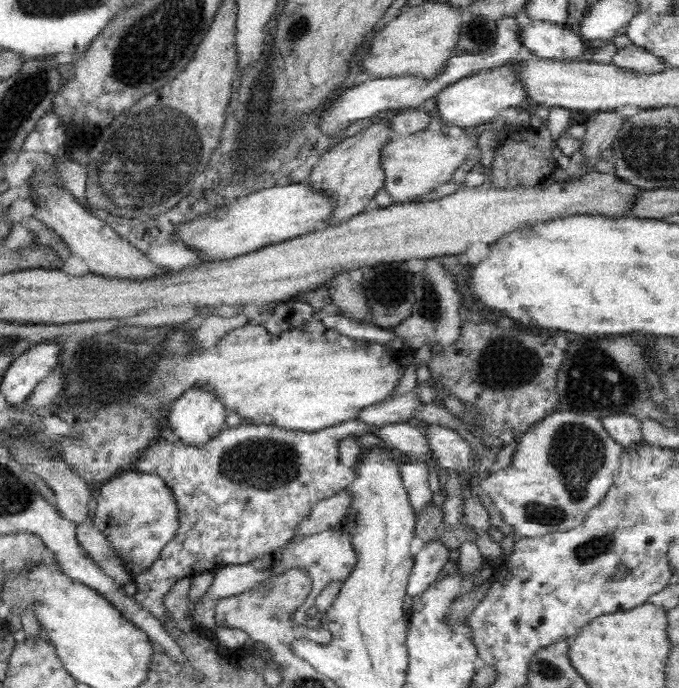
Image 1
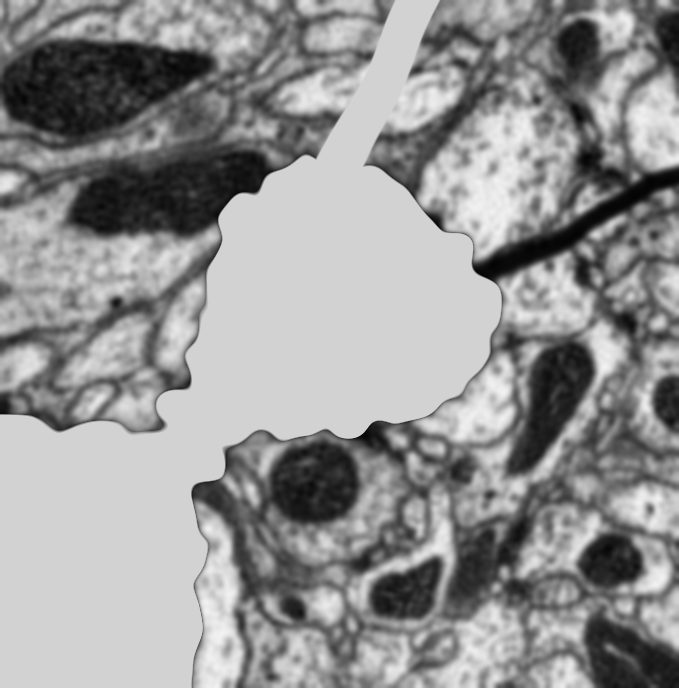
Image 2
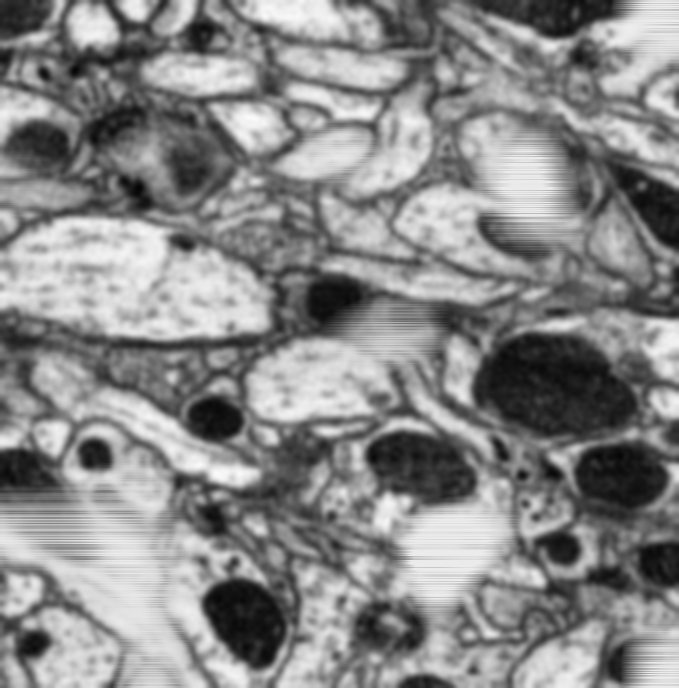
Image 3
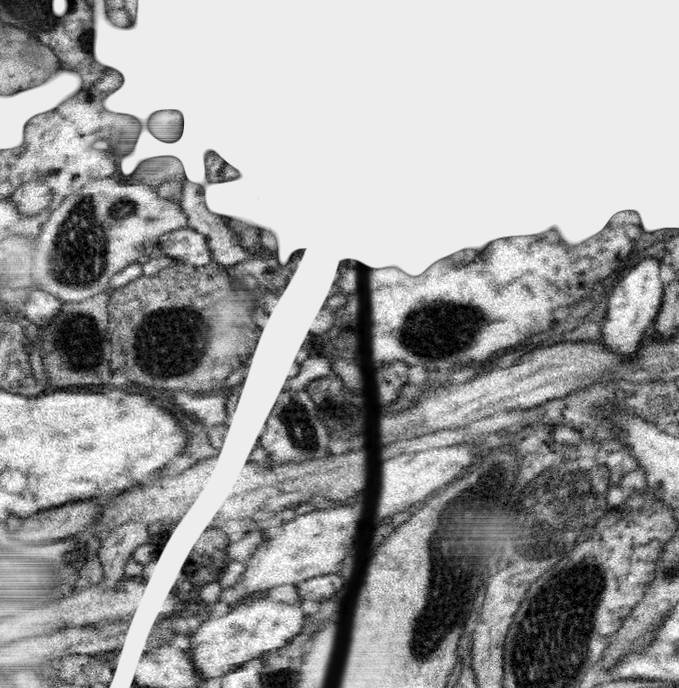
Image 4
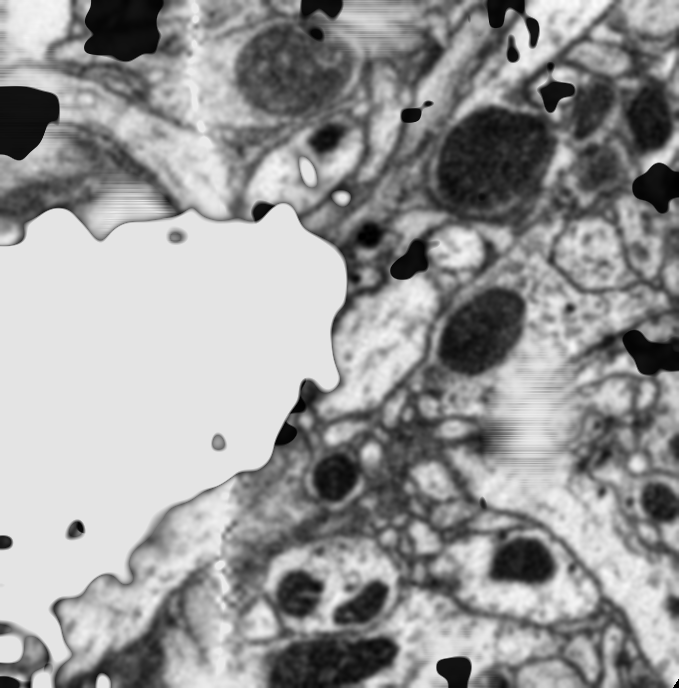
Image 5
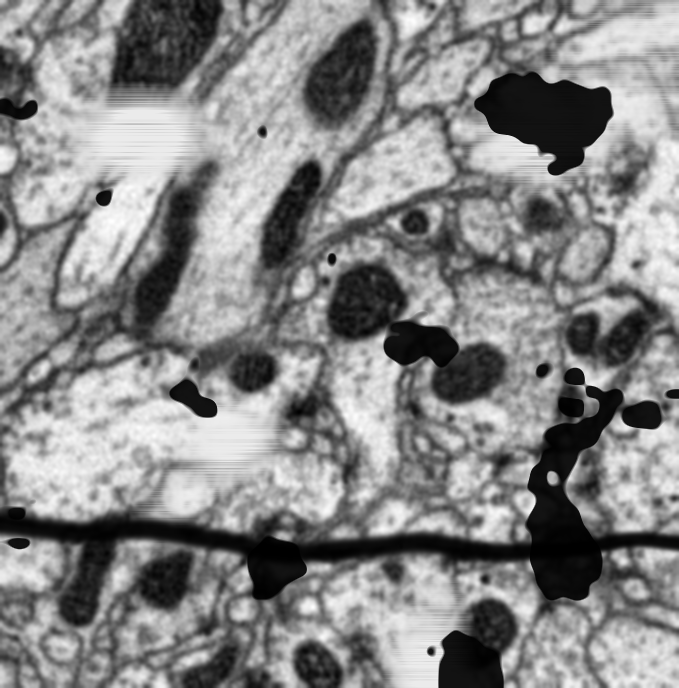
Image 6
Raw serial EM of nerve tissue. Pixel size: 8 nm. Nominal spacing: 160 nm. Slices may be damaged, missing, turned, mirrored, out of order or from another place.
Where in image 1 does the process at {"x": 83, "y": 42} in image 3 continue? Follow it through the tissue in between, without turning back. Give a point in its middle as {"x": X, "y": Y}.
{"x": 607, "y": 19}

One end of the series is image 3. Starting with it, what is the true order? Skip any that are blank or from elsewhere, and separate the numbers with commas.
3, 5, 1, 4, 2, 6

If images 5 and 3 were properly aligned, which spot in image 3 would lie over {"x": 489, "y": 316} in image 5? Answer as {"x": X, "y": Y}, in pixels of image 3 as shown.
{"x": 434, "y": 461}

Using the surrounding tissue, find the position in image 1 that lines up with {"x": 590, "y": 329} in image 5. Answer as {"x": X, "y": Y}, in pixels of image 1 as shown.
{"x": 201, "y": 553}

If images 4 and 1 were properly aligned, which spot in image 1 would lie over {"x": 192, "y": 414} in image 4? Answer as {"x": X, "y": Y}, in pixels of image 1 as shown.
{"x": 497, "y": 293}

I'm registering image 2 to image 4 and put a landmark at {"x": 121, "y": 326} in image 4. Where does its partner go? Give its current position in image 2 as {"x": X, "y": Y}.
{"x": 324, "y": 546}

